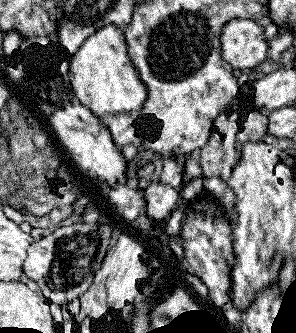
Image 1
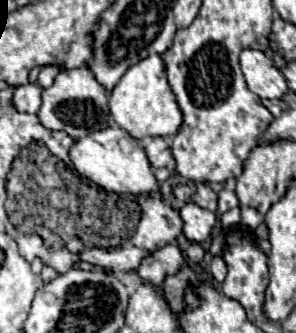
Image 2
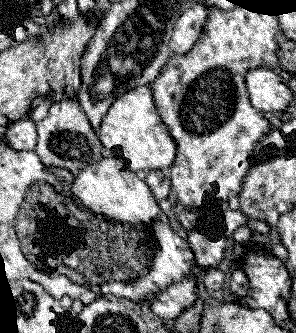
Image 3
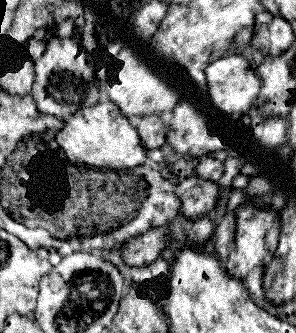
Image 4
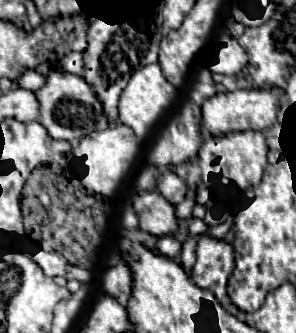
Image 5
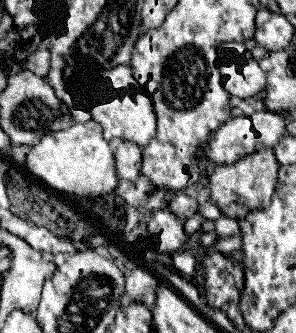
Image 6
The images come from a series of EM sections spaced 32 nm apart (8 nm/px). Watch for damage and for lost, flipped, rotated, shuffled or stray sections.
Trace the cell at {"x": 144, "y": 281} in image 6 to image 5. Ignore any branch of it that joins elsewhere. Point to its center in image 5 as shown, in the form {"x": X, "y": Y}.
{"x": 117, "y": 283}

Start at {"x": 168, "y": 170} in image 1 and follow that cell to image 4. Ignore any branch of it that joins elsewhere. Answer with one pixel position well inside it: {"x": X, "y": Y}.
{"x": 208, "y": 168}

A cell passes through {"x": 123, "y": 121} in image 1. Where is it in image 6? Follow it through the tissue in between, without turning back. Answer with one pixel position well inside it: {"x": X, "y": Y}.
{"x": 129, "y": 161}

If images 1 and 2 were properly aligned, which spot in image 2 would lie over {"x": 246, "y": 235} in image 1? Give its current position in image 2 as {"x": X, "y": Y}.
{"x": 280, "y": 262}

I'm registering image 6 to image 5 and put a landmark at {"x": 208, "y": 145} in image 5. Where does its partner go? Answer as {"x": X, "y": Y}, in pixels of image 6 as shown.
{"x": 219, "y": 170}

